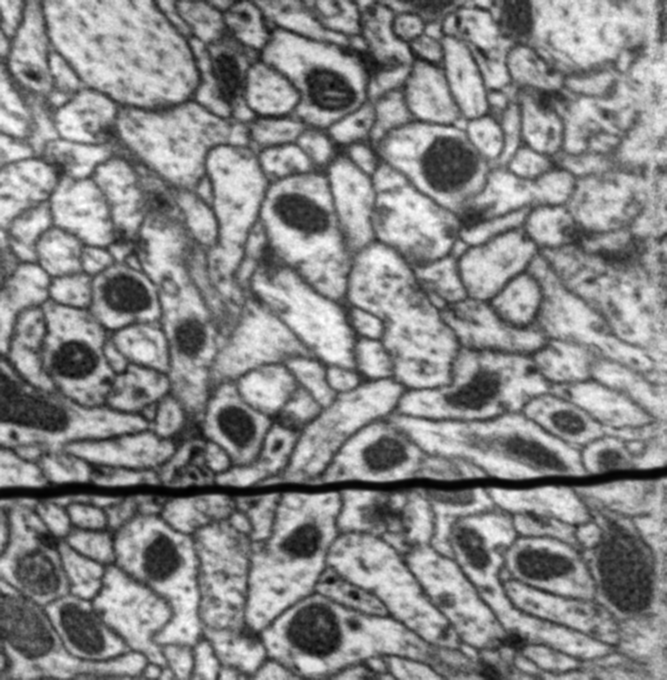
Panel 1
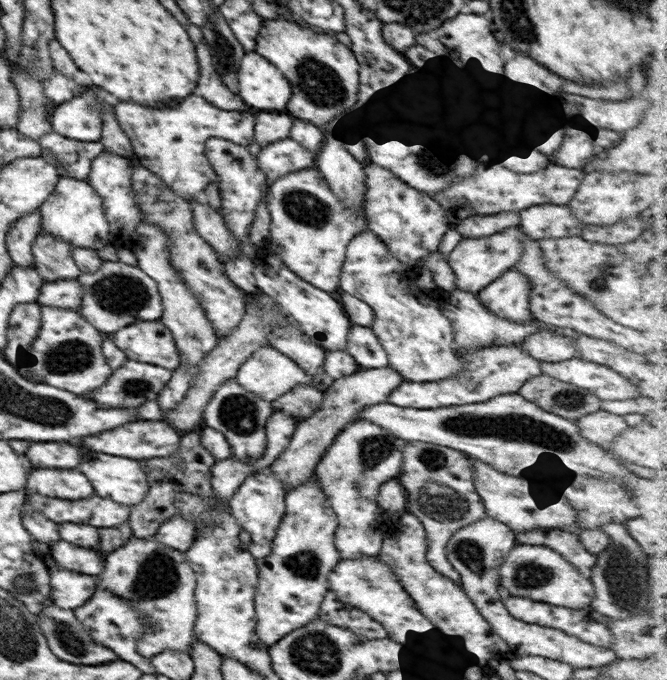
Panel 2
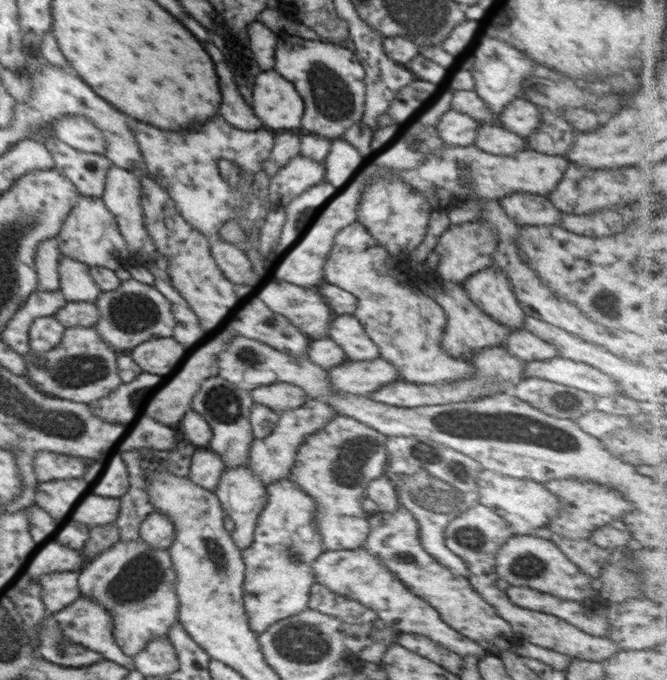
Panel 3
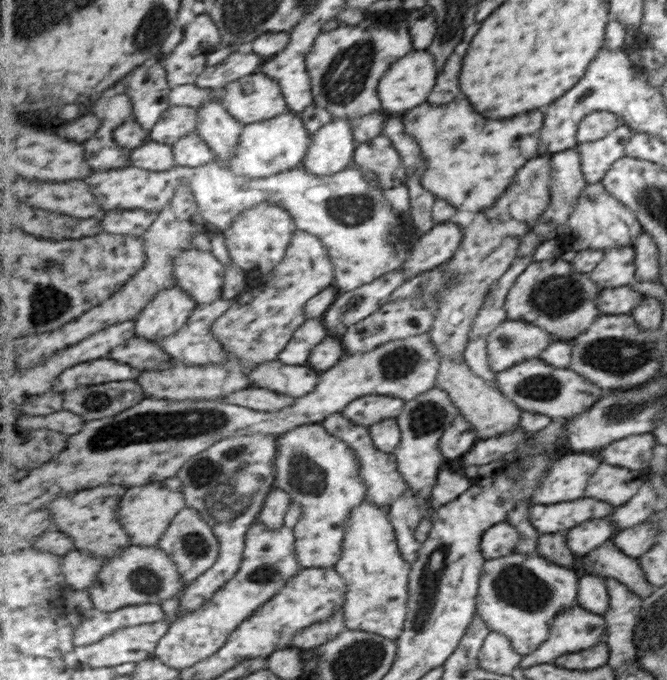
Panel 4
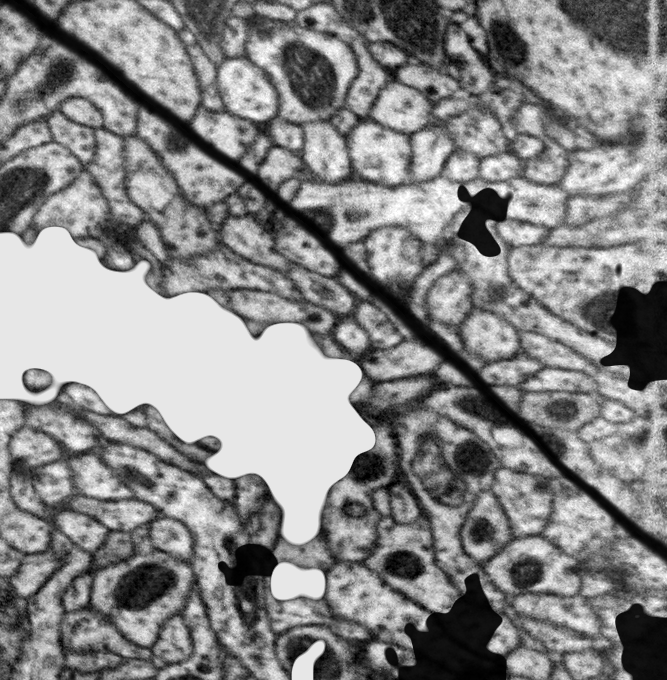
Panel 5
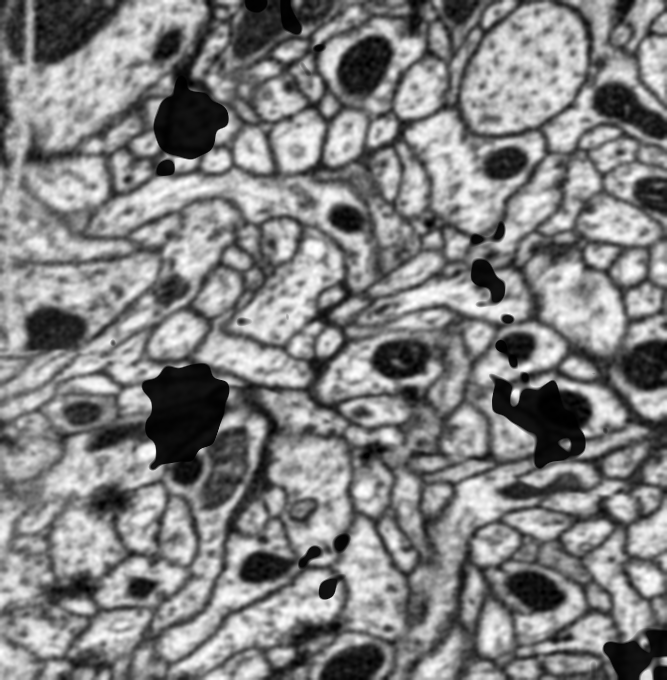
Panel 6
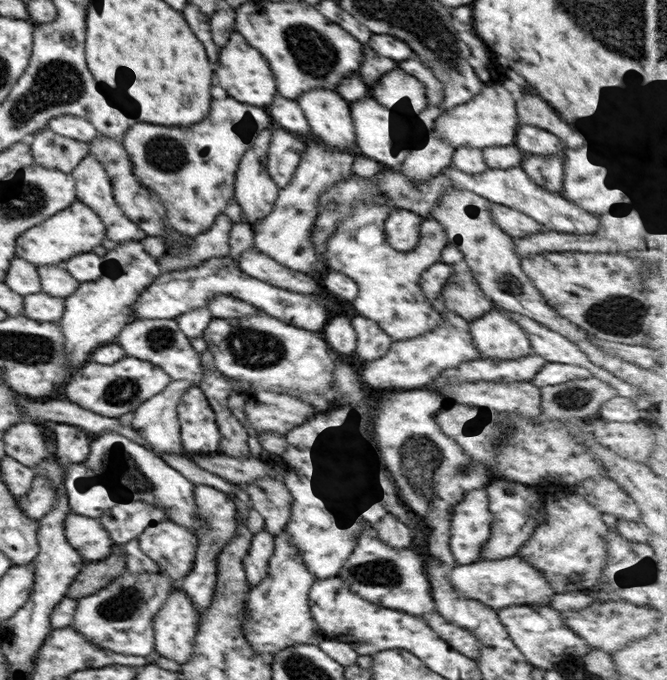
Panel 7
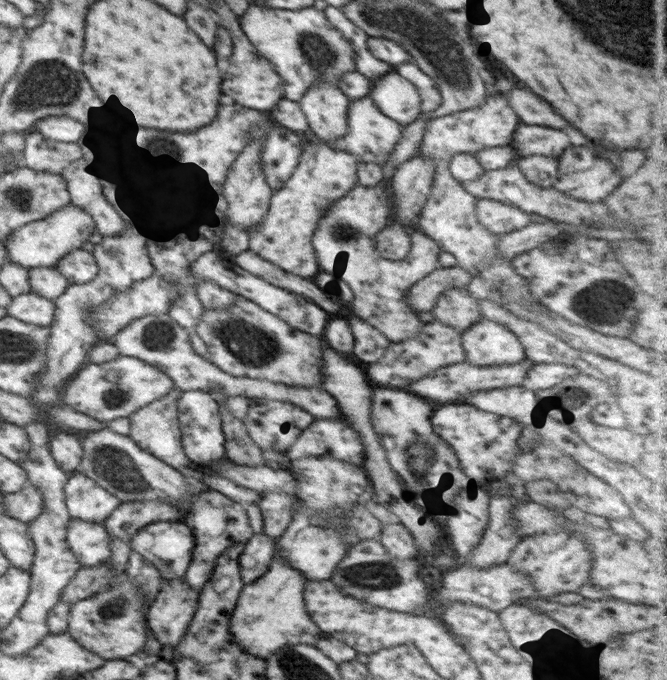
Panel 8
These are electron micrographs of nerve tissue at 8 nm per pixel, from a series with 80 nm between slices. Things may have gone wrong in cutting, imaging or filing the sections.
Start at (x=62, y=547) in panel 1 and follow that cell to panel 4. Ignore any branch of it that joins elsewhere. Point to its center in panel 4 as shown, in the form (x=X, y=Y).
(x=592, y=595)

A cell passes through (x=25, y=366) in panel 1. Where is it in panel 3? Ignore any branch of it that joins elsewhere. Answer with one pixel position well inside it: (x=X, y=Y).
(x=46, y=333)

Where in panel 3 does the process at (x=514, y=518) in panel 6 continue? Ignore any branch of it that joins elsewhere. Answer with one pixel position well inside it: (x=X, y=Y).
(x=92, y=511)

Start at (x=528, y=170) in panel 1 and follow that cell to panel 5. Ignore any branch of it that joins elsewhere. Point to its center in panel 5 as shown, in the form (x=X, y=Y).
(x=503, y=167)

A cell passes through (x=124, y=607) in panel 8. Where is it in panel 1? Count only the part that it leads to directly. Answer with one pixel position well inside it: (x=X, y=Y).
(x=149, y=549)

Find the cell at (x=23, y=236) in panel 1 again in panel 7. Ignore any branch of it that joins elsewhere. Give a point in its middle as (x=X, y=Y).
(x=23, y=277)

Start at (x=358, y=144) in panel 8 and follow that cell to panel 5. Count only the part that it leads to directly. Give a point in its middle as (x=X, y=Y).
(x=377, y=155)

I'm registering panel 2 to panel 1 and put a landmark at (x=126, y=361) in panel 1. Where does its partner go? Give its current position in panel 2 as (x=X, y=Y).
(x=126, y=357)

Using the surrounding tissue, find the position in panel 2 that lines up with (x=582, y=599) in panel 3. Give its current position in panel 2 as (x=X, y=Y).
(x=577, y=608)

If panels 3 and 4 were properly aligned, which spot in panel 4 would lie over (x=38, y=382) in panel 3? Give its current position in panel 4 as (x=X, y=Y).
(x=647, y=369)

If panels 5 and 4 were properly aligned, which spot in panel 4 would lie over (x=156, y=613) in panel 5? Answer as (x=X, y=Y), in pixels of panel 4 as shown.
(x=515, y=619)

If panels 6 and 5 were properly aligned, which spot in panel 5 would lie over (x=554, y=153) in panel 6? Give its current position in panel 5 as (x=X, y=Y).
(x=127, y=131)

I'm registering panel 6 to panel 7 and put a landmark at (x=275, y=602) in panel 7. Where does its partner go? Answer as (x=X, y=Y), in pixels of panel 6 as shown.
(x=388, y=596)

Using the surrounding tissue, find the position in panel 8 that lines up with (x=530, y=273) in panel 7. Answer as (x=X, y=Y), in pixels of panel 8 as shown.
(x=524, y=267)

